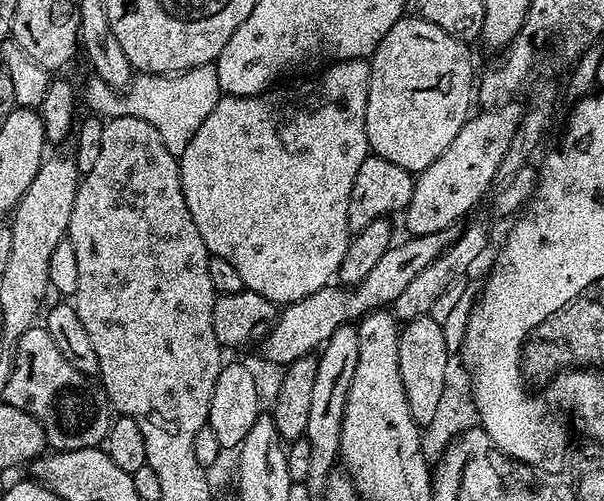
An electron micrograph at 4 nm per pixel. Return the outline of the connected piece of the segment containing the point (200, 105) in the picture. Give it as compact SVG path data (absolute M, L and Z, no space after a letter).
M203 64L175 76L150 76L147 74L133 75L128 87L119 94L117 89L106 86L102 78L95 74L89 75L89 80L82 88L82 104L88 107L89 113L101 118L113 116L133 116L142 118L158 130L162 137L162 146L170 150L170 154L180 157L182 150L190 146L190 138L194 138L194 130L206 122L210 110L218 106L221 98L220 83L215 67Z

